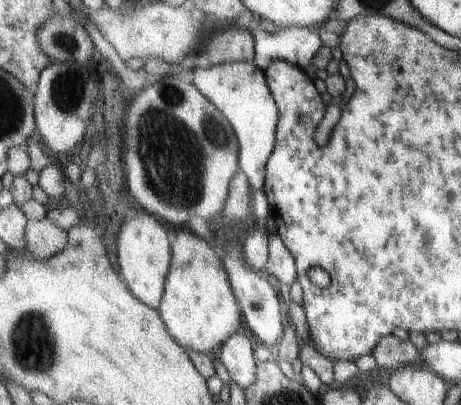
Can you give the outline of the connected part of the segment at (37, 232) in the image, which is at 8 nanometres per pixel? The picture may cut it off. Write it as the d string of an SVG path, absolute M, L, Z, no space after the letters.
M34 220L28 226L25 254L45 262L67 250L69 243L70 232L57 226L55 220Z

